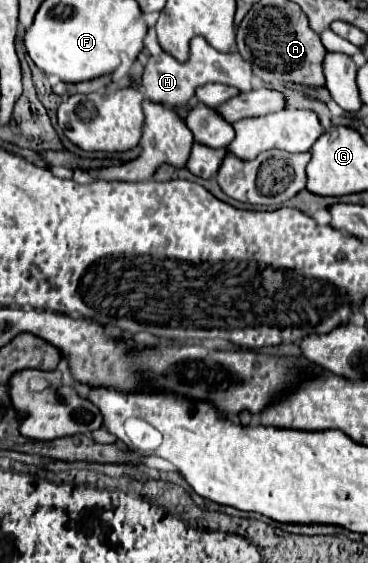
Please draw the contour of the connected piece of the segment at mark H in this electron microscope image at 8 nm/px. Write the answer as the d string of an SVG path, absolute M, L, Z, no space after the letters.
M196 37L190 43L190 59L186 63L174 61L174 57L170 57L168 53L162 53L160 57L150 57L146 67L144 67L144 75L142 75L142 83L146 87L146 97L150 101L156 103L164 103L164 105L190 105L190 101L194 101L194 89L198 85L204 83L224 83L230 87L236 87L240 93L246 93L252 89L252 69L250 63L240 59L240 53L218 53L216 49L212 49L202 37Z

